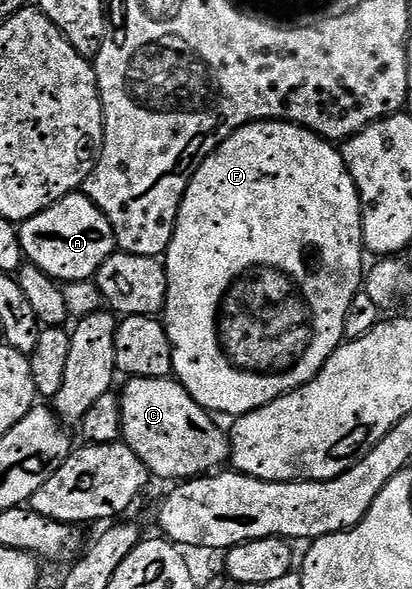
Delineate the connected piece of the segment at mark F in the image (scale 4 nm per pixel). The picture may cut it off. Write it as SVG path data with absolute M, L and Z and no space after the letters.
M251 122L234 131L202 165L196 167L196 171L193 172L190 184L184 193L184 199L180 205L178 220L176 221L176 231L172 237L172 243L168 246L168 253L166 255L168 295L164 301L162 321L164 325L168 327L168 335L172 341L172 368L175 377L178 379L180 385L186 388L188 395L194 399L200 407L216 416L221 416L220 414L232 414L231 416L249 414L251 410L262 408L266 404L270 404L290 392L302 388L310 380L314 380L314 376L320 374L320 369L324 367L326 360L330 360L332 353L345 341L344 325L346 324L346 312L350 308L350 300L354 300L354 296L361 293L362 283L366 278L366 265L364 266L366 251L364 248L364 237L362 236L363 219L364 216L360 212L360 194L356 190L354 180L346 168L343 153L341 153L333 143L329 142L327 138L319 138L315 132L307 130L305 126L295 126L292 122Z

